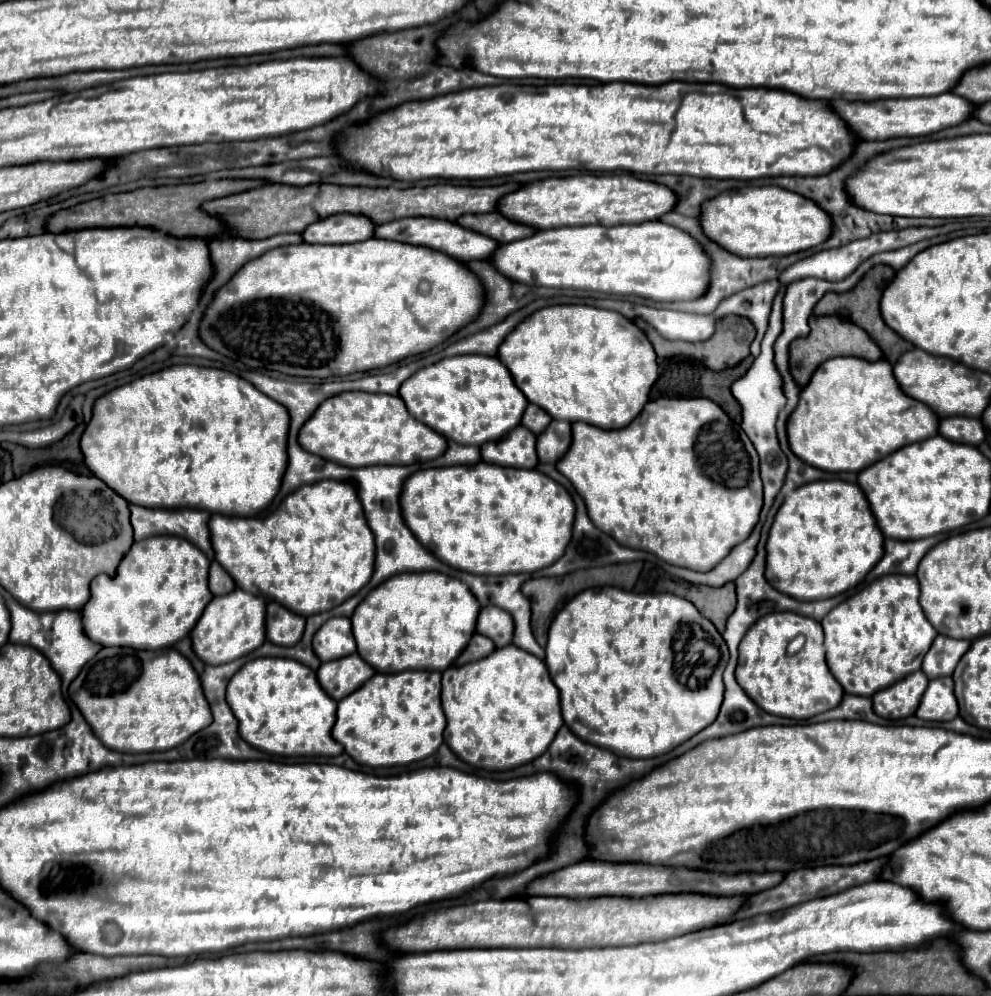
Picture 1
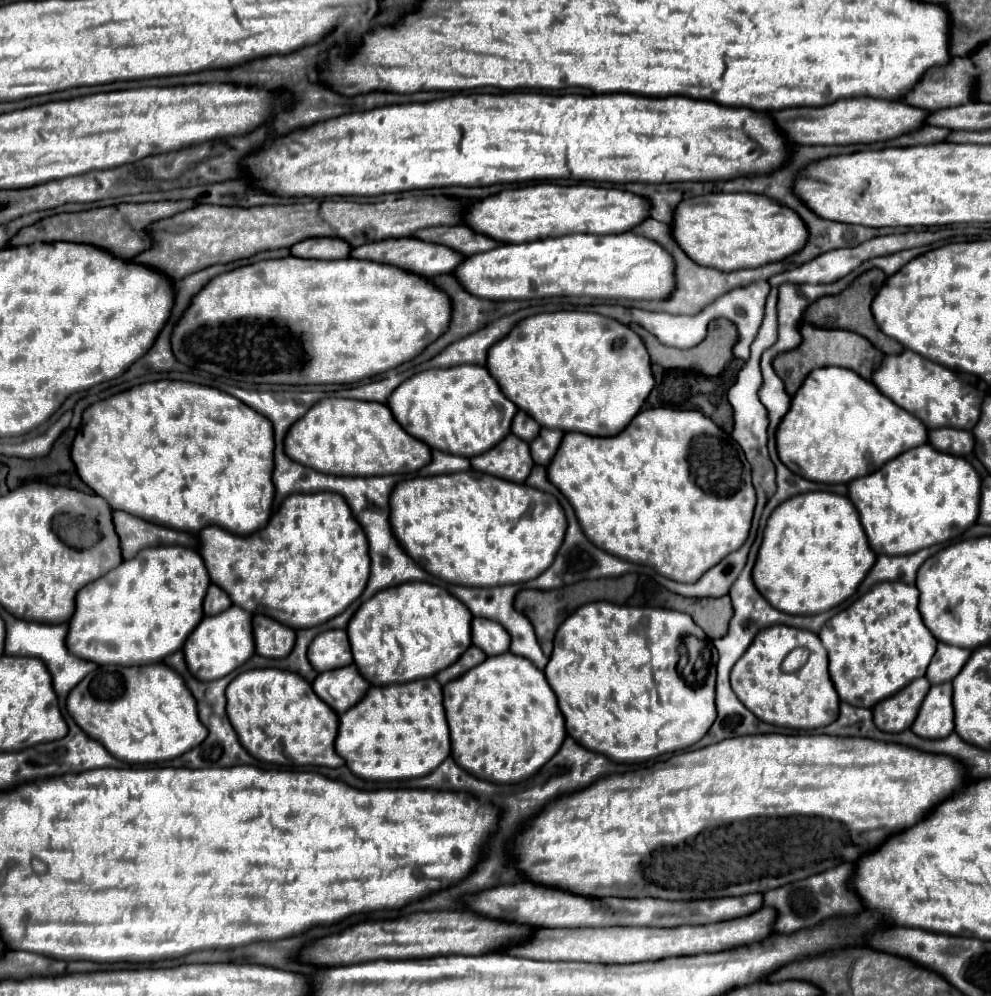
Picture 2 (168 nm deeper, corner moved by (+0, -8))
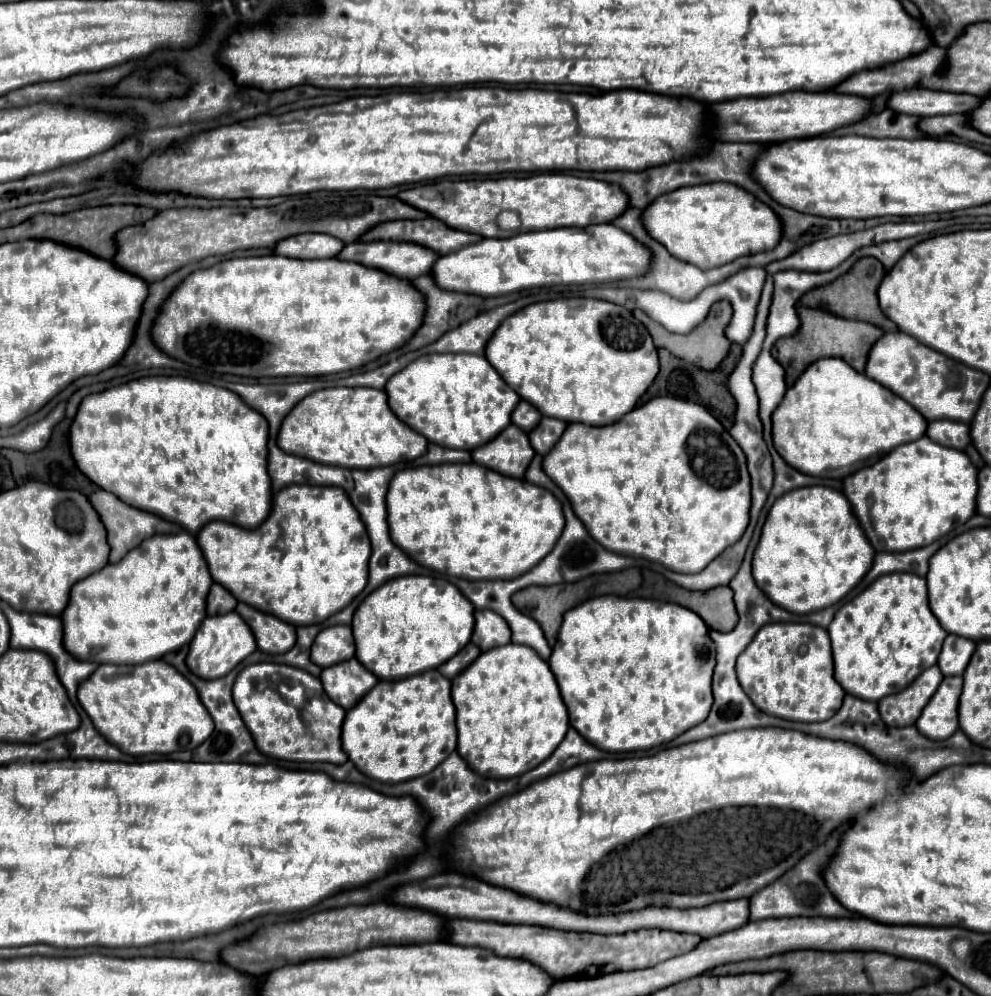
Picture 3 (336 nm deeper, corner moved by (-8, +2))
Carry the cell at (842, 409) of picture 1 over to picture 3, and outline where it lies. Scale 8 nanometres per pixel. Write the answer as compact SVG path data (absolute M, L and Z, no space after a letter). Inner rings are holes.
M822 358L810 364L774 410L772 424L778 454L800 472L822 478L844 478L902 442L924 436L928 426L904 398L846 366L842 358Z

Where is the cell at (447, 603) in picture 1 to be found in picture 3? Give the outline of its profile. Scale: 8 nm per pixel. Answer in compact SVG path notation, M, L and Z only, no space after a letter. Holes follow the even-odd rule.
M430 576L392 578L354 612L356 658L380 680L400 680L450 660L472 638L475 608L448 580Z

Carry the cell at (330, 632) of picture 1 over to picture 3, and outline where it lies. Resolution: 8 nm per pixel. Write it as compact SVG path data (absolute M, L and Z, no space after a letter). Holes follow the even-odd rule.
M330 626L324 628L314 644L310 658L314 664L326 668L334 662L344 662L346 658L354 658L354 636L350 626Z

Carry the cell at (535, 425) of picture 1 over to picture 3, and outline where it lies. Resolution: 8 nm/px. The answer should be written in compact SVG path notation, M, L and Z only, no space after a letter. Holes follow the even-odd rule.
M520 400L520 404L512 412L512 424L516 424L518 428L522 428L526 432L534 430L534 426L538 426L540 418L542 418L542 414L538 410L534 410L534 406L530 406L526 400Z

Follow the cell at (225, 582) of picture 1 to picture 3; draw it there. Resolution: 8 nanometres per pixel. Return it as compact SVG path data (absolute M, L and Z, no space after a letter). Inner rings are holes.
M212 584L210 594L208 594L208 616L216 616L216 614L226 614L230 610L234 610L238 604L238 600L220 584Z

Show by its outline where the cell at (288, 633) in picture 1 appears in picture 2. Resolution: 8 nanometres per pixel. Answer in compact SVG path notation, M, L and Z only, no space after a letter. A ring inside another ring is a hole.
M260 614L252 616L252 634L256 654L264 658L286 658L296 642L296 632L292 628L284 628L284 624Z

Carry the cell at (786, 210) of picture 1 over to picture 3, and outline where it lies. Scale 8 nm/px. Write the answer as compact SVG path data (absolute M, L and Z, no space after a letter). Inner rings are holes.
M730 182L686 186L664 194L648 206L644 224L648 234L662 242L670 254L694 262L698 268L724 266L742 254L772 250L782 236L782 222L778 222L774 210L752 192Z

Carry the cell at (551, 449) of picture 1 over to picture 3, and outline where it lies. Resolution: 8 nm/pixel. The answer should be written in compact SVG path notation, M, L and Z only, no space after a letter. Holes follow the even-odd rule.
M542 418L542 422L530 432L530 442L534 450L546 456L562 436L562 430L566 430L566 422L558 418Z

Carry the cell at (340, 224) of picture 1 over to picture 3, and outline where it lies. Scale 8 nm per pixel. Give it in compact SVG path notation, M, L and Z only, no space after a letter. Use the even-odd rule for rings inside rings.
M298 234L278 242L274 254L302 260L334 258L338 256L338 250L342 250L342 246L344 242L338 242L338 238L330 238L330 234Z

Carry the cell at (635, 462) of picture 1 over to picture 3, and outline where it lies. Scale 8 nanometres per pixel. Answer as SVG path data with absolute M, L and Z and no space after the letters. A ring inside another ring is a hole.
M666 396L634 408L614 426L568 424L560 442L544 456L542 466L564 490L590 536L606 550L658 562L674 572L694 574L704 570L726 546L738 542L750 522L752 498L748 466L742 460L742 452L732 452L728 444L738 446L708 408Z

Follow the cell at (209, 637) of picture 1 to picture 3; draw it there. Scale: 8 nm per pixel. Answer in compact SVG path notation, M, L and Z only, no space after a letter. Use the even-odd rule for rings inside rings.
M236 612L208 616L190 642L190 652L188 652L186 664L196 676L214 680L214 678L226 676L236 664L240 664L244 658L248 658L254 650L256 650L254 634L250 634L250 626L246 626L246 622L242 622L242 618L238 618Z

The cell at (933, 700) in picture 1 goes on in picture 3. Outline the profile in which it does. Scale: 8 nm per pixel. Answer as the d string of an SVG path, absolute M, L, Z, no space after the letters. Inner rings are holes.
M946 676L934 698L922 710L916 728L930 740L946 740L958 728L958 698L962 694L962 678Z

